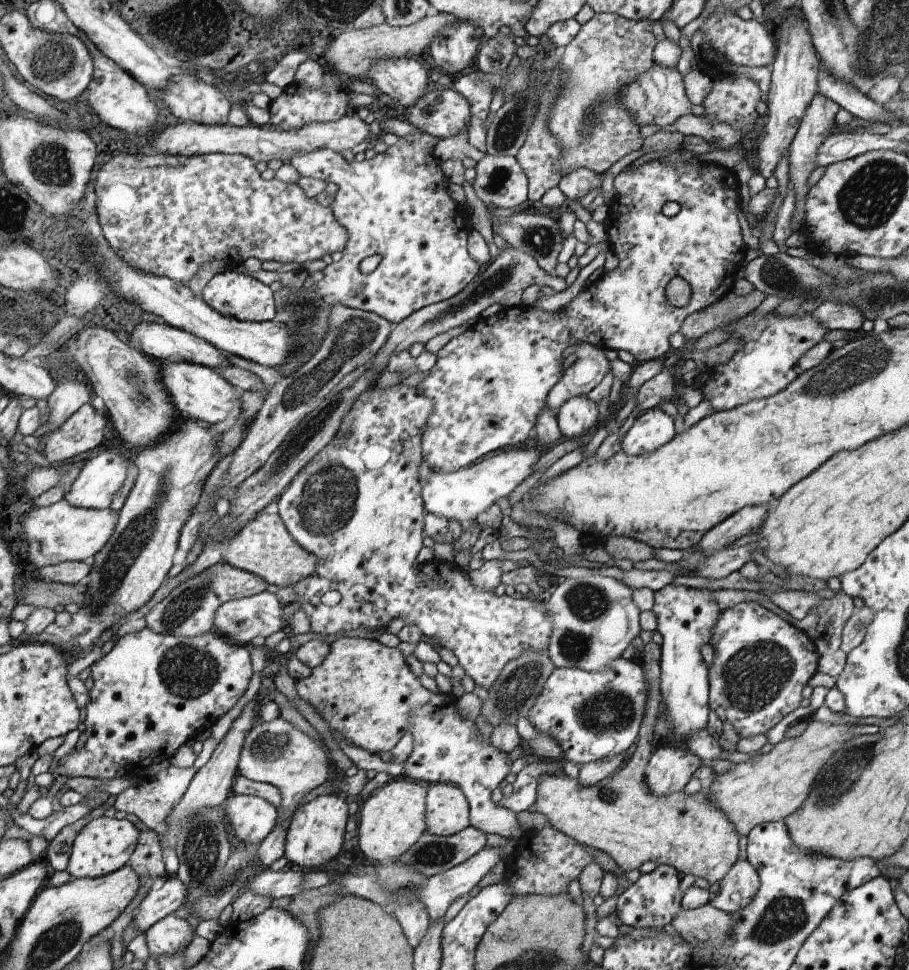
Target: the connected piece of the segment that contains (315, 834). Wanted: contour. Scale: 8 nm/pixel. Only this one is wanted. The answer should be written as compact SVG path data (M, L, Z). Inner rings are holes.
M326 793L300 805L291 816L285 834L285 857L300 868L321 868L336 857L348 822L348 804L336 793Z

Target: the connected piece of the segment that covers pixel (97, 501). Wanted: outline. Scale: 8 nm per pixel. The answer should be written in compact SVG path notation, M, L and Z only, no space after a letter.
M104 450L102 454L96 454L94 458L90 458L88 462L80 465L80 473L72 483L70 491L65 494L64 499L68 501L68 504L76 507L110 508L116 492L122 488L122 484L128 478L133 461L132 458L126 458L126 456L112 452L112 450Z

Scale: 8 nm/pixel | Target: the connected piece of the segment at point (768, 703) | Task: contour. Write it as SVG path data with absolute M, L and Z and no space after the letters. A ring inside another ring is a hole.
M742 602L724 610L714 628L710 645L714 648L714 662L709 667L711 708L722 723L727 722L734 727L741 739L766 735L784 717L796 710L803 700L804 687L818 673L820 655L816 652L814 639L755 602Z

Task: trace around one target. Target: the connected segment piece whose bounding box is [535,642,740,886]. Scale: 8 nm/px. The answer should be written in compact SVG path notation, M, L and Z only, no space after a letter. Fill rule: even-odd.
M653 642L646 644L640 659L643 661L644 676L648 680L646 714L644 714L639 731L639 739L635 742L624 766L614 775L591 786L580 785L578 779L568 778L563 772L542 776L537 785L536 812L544 814L552 827L578 843L608 853L624 873L639 869L643 875L650 874L659 865L671 865L683 876L690 874L703 878L712 886L722 881L738 861L740 837L732 820L710 798L709 780L714 774L710 766L700 766L692 775L691 779L697 778L704 783L702 790L693 796L676 792L674 795L658 797L651 792L646 782L646 768L651 759L652 747L658 744L654 726L663 700L661 696L661 646Z

